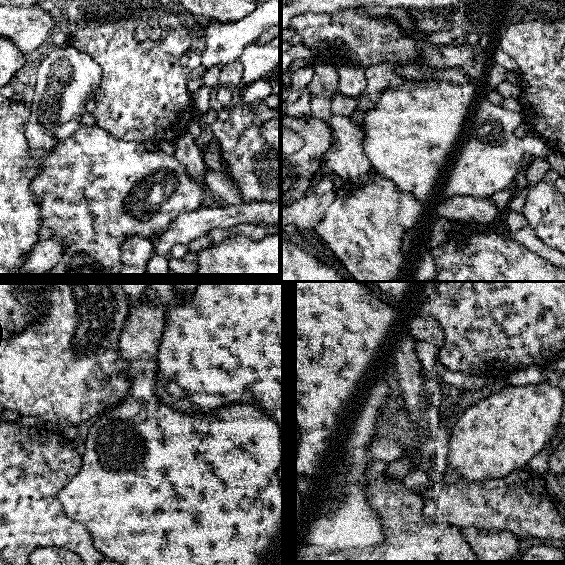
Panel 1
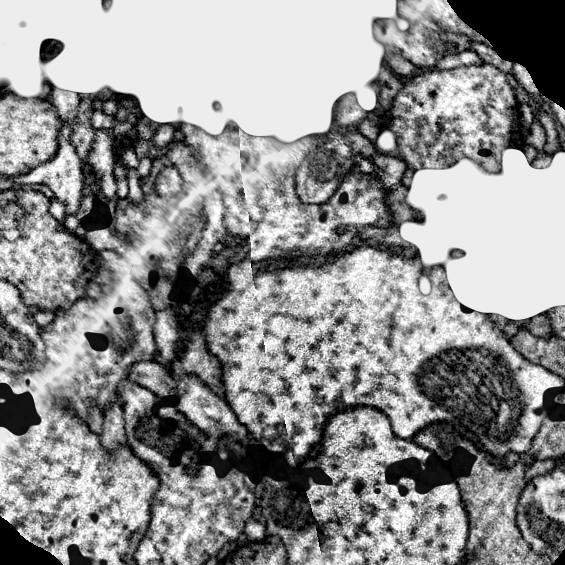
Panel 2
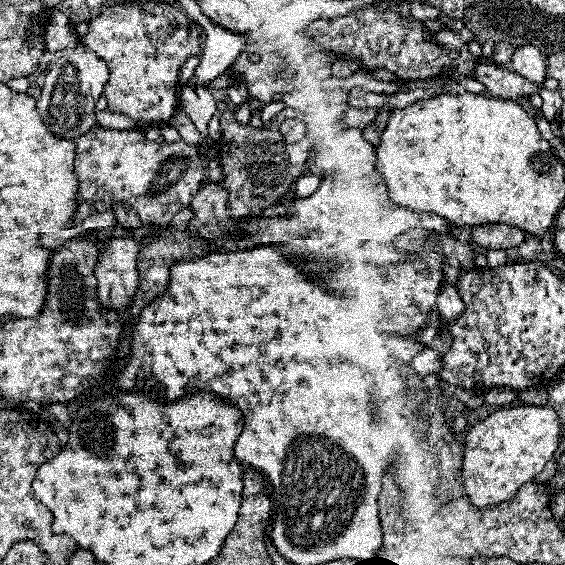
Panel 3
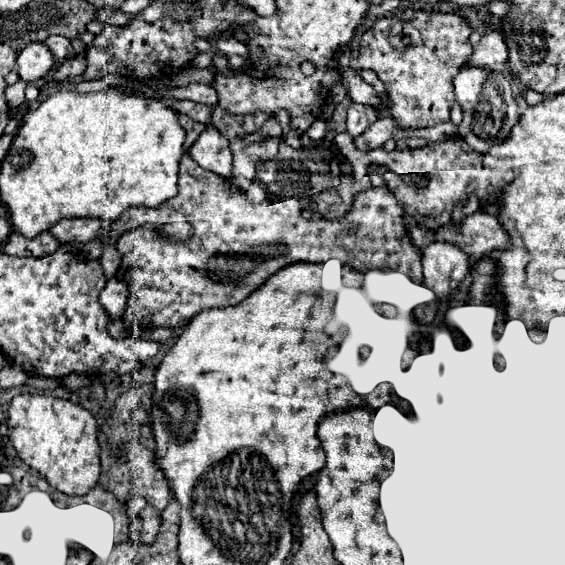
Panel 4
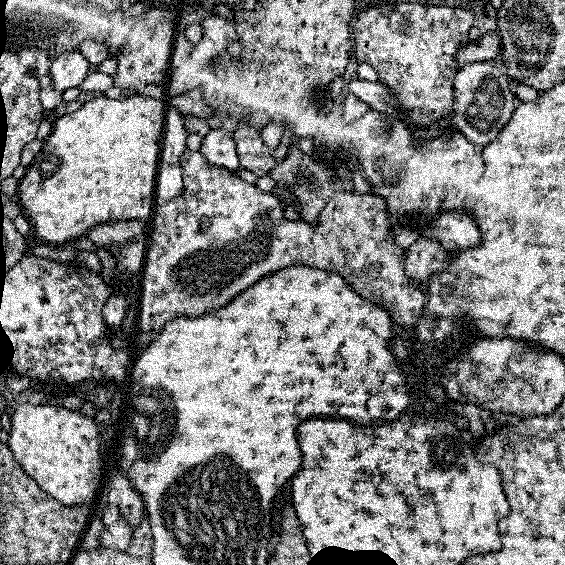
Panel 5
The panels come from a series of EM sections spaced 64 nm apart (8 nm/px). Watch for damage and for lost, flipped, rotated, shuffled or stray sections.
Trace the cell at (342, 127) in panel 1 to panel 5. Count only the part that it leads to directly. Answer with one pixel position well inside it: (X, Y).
(219, 146)

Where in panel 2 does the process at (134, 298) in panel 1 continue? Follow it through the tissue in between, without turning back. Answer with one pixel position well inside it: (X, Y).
(150, 375)

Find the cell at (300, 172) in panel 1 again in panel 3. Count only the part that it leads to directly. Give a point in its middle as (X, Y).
(257, 168)

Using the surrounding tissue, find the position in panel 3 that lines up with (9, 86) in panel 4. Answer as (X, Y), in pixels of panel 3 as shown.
(559, 94)

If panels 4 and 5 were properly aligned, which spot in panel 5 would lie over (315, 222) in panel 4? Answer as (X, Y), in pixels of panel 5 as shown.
(296, 224)

